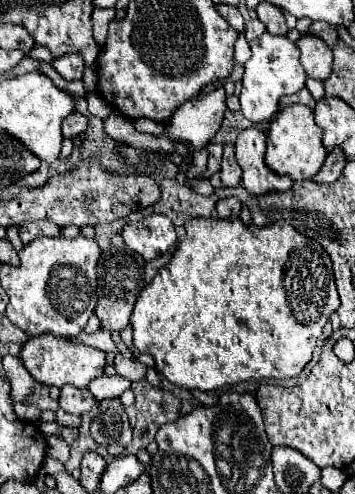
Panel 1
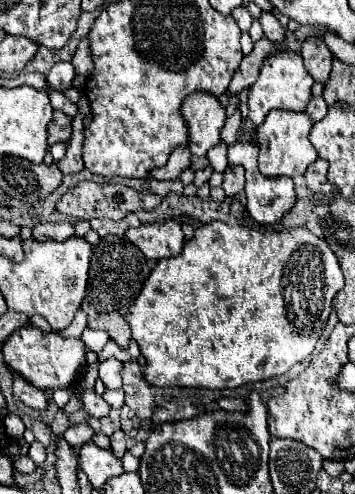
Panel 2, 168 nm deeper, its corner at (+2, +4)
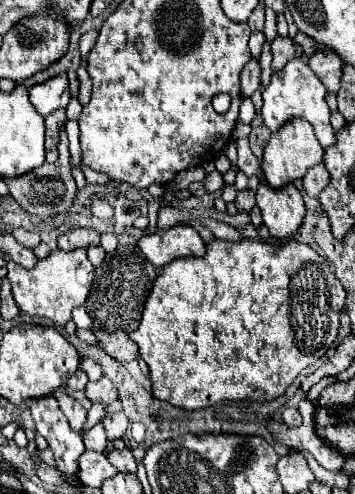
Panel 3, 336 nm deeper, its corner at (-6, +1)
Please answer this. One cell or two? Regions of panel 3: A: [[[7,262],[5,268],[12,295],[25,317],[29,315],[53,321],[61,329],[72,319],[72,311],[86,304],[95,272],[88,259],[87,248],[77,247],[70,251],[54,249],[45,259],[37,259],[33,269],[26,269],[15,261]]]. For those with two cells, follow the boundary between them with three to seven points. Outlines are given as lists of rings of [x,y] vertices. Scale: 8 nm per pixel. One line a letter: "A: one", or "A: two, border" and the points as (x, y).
A: one

